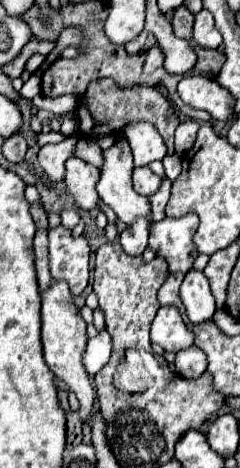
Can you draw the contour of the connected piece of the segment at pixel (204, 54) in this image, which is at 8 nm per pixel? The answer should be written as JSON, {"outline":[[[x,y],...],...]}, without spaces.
{"outline":[[[194,49],[198,55],[198,63],[190,71],[192,75],[206,75],[206,77],[216,77],[224,65],[224,53],[212,51],[212,49]]]}

